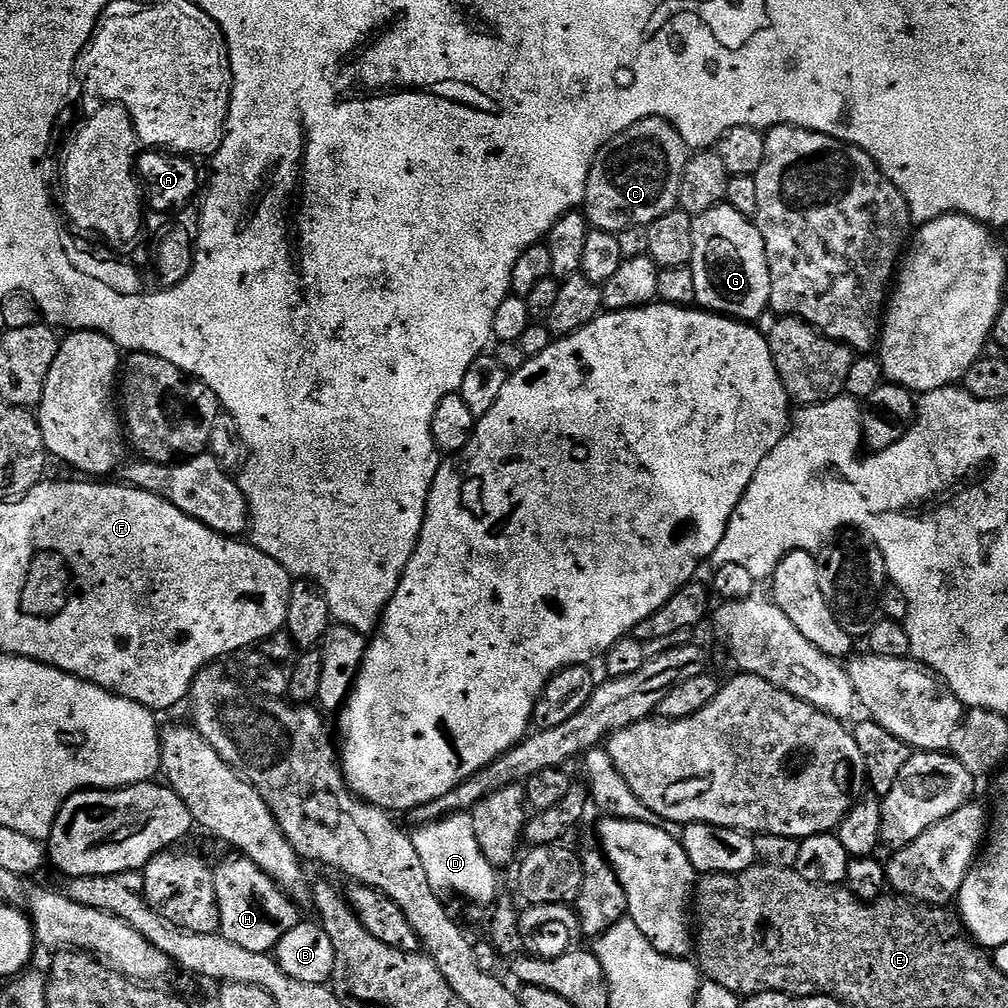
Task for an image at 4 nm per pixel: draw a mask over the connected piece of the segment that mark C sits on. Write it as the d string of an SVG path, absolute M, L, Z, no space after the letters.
M646 118L630 126L605 144L594 158L586 182L586 194L582 211L592 228L618 233L634 226L647 226L662 218L679 205L678 190L682 186L682 170L686 170L690 150L682 142L682 134L670 122L662 118Z

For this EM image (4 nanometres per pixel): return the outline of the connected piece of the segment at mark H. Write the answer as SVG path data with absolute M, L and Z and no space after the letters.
M232 854L229 860L222 861L218 866L215 865L212 877L220 911L219 935L230 938L230 942L234 942L246 950L271 953L278 941L287 932L294 930L296 924L301 923L302 916L299 912L301 909L298 904L247 857L241 854Z

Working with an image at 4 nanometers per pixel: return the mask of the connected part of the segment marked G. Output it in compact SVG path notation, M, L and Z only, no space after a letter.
M725 202L719 204L714 210L706 210L706 214L695 217L693 219L693 256L690 263L692 273L694 274L694 290L696 291L696 304L701 309L717 313L721 316L731 316L732 319L741 322L756 322L756 319L765 311L766 313L770 308L770 266L768 265L768 259L766 258L766 246L762 242L762 234L757 230L755 223L751 219L748 220L739 212L736 208L731 208L731 203Z

